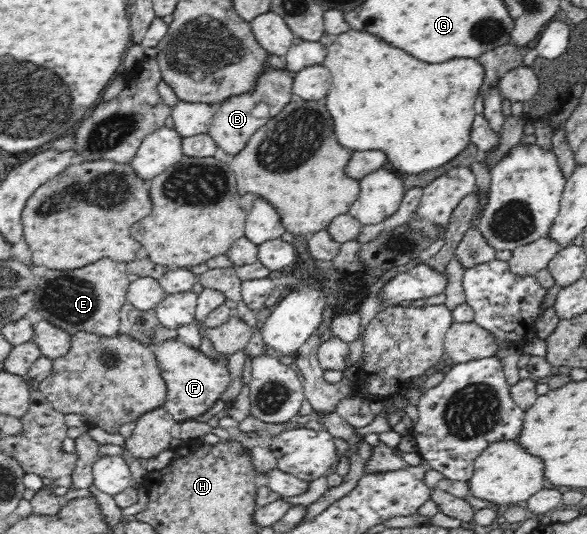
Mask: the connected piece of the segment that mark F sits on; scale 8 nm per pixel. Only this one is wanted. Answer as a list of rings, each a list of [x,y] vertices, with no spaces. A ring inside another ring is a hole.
[[[179,338],[167,339],[154,350],[161,376],[167,385],[167,396],[163,404],[166,411],[178,423],[207,414],[207,410],[219,400],[219,396],[229,384],[229,369],[225,356],[221,355],[220,361],[209,359],[200,349],[189,347]]]

